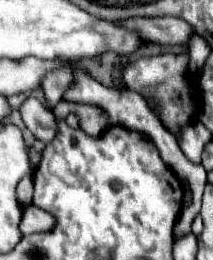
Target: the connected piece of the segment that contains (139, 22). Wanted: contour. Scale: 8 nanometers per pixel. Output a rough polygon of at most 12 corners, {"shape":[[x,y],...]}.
{"shape":[[180,18],[118,22],[150,42],[182,44],[196,34]]}

